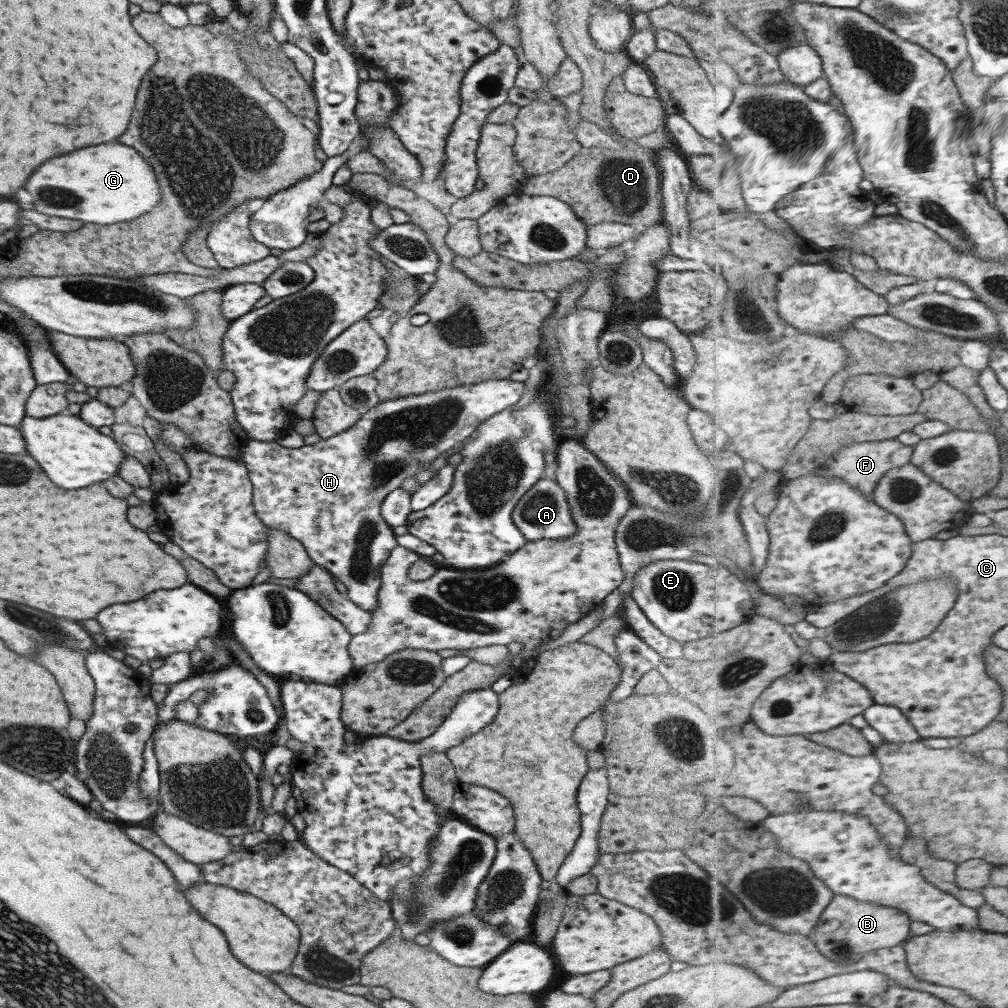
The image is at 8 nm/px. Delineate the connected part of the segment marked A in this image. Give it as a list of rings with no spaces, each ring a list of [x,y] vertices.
[[[542,478],[525,492],[513,508],[511,517],[526,541],[560,540],[570,538],[577,531],[577,526],[571,517],[567,494],[560,485],[549,478]]]

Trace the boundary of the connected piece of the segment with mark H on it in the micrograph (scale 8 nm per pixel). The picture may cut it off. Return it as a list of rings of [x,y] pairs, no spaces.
[[[485,379],[485,381],[480,381],[478,384],[472,383],[464,386],[455,386],[454,388],[442,388],[440,392],[426,392],[426,394],[421,394],[422,396],[384,398],[384,400],[380,400],[379,404],[376,404],[376,407],[370,408],[366,413],[362,413],[361,417],[348,430],[328,437],[327,439],[320,439],[313,445],[304,445],[300,448],[286,448],[274,440],[272,442],[251,440],[243,448],[242,461],[244,461],[248,469],[249,479],[253,484],[254,510],[266,526],[287,532],[292,536],[292,539],[298,540],[315,564],[326,568],[346,586],[347,597],[354,604],[357,604],[360,608],[372,614],[378,606],[378,591],[381,587],[381,568],[390,556],[391,550],[398,546],[396,535],[392,532],[392,527],[381,515],[381,504],[386,498],[386,495],[400,487],[404,480],[418,473],[423,464],[429,464],[429,462],[436,460],[438,456],[442,456],[444,452],[448,452],[450,448],[454,448],[458,442],[464,442],[483,420],[494,416],[498,412],[507,411],[512,408],[512,406],[521,400],[524,390],[526,390],[524,382],[511,379]]]

